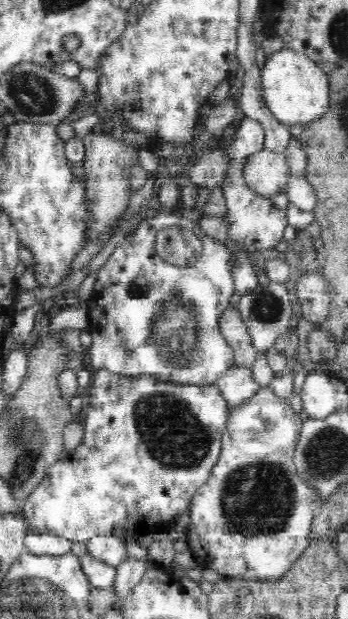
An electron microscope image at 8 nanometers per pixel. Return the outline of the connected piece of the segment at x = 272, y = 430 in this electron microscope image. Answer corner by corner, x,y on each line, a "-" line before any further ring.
270,386
261,387
254,397
230,410
220,457
190,503
188,543
198,565
217,571
220,577
274,583
301,558
311,543
313,517
320,499
315,489
297,476
293,464
302,423
289,399
278,397

